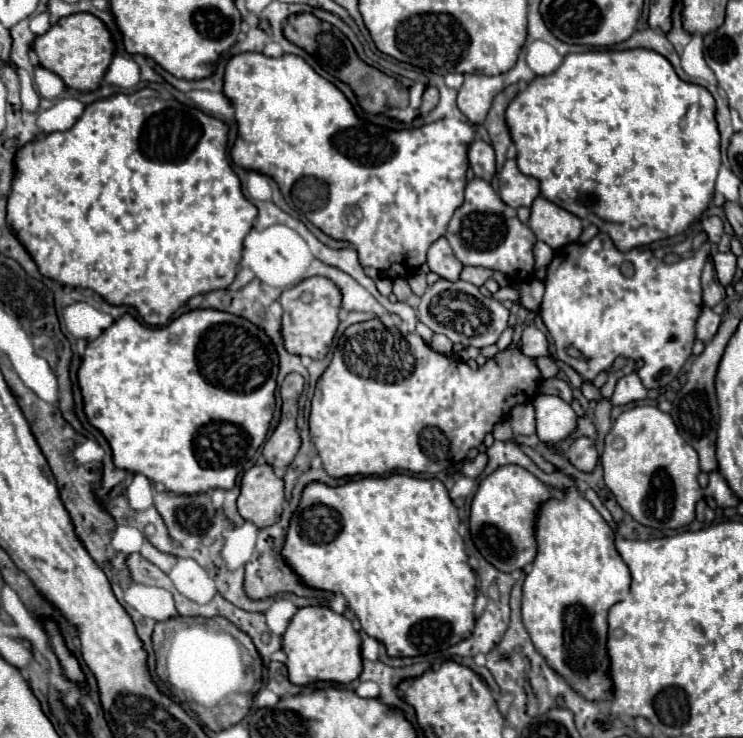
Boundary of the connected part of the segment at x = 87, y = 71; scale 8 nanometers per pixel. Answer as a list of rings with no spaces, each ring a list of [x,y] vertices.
[[[72,14],[62,18],[58,24],[50,26],[50,30],[38,36],[32,44],[34,54],[38,56],[38,64],[54,74],[58,74],[70,90],[92,92],[100,86],[104,72],[112,60],[114,44],[106,26],[92,14]]]

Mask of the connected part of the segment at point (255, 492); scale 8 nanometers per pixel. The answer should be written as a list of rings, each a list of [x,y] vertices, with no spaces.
[[[252,466],[244,472],[238,496],[238,514],[256,524],[258,528],[268,528],[278,522],[284,502],[284,482],[274,476],[272,468]]]

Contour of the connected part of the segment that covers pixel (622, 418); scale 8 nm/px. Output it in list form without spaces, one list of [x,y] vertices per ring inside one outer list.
[[[634,406],[622,412],[614,420],[610,432],[606,434],[604,452],[600,460],[604,470],[604,482],[608,490],[614,494],[618,506],[642,526],[648,526],[654,530],[674,530],[674,528],[682,528],[690,524],[696,518],[694,514],[696,504],[698,500],[704,498],[704,492],[696,480],[700,474],[698,454],[694,452],[694,448],[690,448],[690,444],[686,444],[686,440],[682,440],[682,436],[678,436],[678,428],[674,428],[674,420],[660,408]]]

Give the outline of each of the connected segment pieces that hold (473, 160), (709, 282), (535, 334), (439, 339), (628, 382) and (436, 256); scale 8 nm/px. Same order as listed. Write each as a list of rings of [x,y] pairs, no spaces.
[[[476,138],[468,146],[468,160],[478,178],[488,180],[488,182],[492,180],[492,176],[496,172],[496,164],[494,164],[494,150],[488,142],[484,142],[482,138]]]
[[[708,262],[702,272],[702,302],[714,308],[724,298],[724,286],[714,278],[714,266]]]
[[[526,326],[522,332],[522,354],[536,358],[536,356],[548,356],[548,340],[536,326]]]
[[[434,334],[434,340],[430,344],[436,352],[440,354],[452,354],[452,342],[446,338],[446,336],[440,336],[440,334]]]
[[[638,359],[635,364],[635,369],[632,374],[626,374],[624,378],[618,380],[614,396],[610,398],[612,404],[630,404],[636,400],[644,400],[646,398],[646,386],[642,384],[642,380],[638,380],[637,371],[642,367],[643,361]]]
[[[440,236],[428,250],[428,266],[432,272],[440,274],[446,280],[458,280],[458,274],[462,270],[462,264],[454,258],[448,242],[444,236]]]

